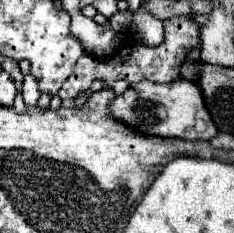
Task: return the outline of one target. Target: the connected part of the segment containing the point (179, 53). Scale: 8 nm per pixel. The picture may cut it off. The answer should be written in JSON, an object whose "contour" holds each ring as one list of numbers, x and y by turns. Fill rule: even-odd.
{"contour":[[173,17,173,19,165,19,163,27,165,27,165,39,161,45,151,47,151,45,145,45,145,43,139,43,135,39,125,37,125,47,121,47,121,51,117,51,111,57,93,59,93,55,83,55,77,61,73,75,63,83,59,97,61,99,75,99,79,93,87,91,95,79,101,79,105,89,111,89,113,83,119,79,125,79,131,85,139,83,143,79,149,79,153,83,173,83,173,81,181,79,181,71,179,71,181,63,185,61,185,57,193,49,201,47,199,23,195,23,191,17]]}

